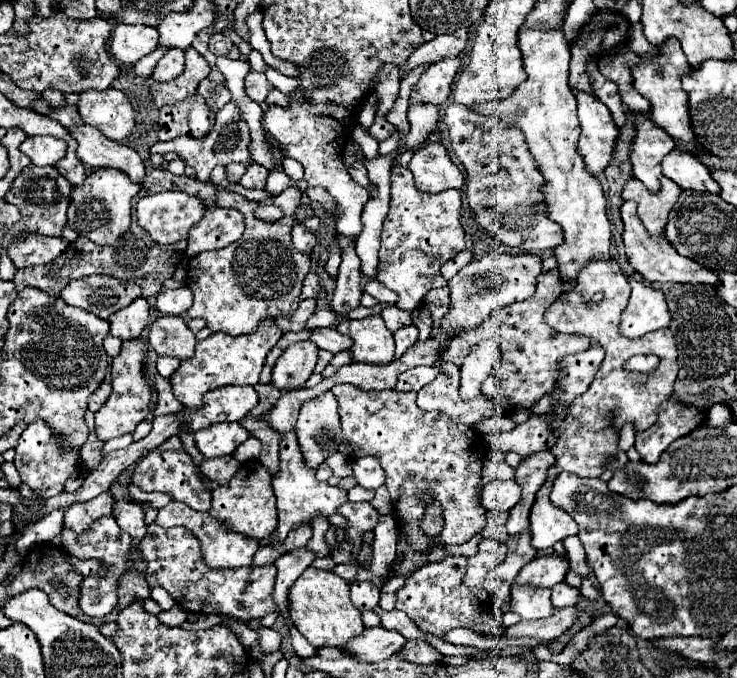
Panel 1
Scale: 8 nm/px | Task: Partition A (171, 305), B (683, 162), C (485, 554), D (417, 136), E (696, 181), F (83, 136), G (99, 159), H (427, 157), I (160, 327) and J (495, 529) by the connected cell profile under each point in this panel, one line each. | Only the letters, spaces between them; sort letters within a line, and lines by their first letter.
A
B E
C
D
F G
H
I
J

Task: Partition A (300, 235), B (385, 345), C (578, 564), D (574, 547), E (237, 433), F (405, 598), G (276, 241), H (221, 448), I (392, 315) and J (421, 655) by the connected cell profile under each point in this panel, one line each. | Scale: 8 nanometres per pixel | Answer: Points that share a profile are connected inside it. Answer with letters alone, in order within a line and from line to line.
A
B
C D
E H
F
G
I
J

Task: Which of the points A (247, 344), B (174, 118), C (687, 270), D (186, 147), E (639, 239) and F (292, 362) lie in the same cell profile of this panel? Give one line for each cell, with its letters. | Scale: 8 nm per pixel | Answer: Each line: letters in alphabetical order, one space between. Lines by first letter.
A
B
C E
D
F

